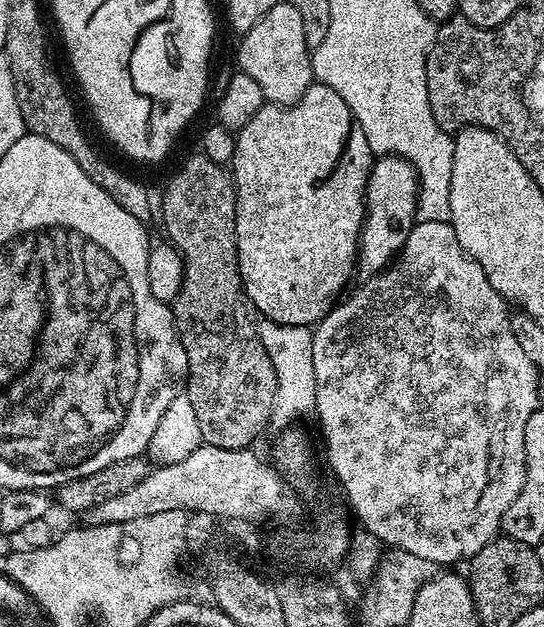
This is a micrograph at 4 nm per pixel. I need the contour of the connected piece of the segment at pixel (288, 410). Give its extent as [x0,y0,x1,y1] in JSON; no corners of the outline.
[260,323,316,423]

